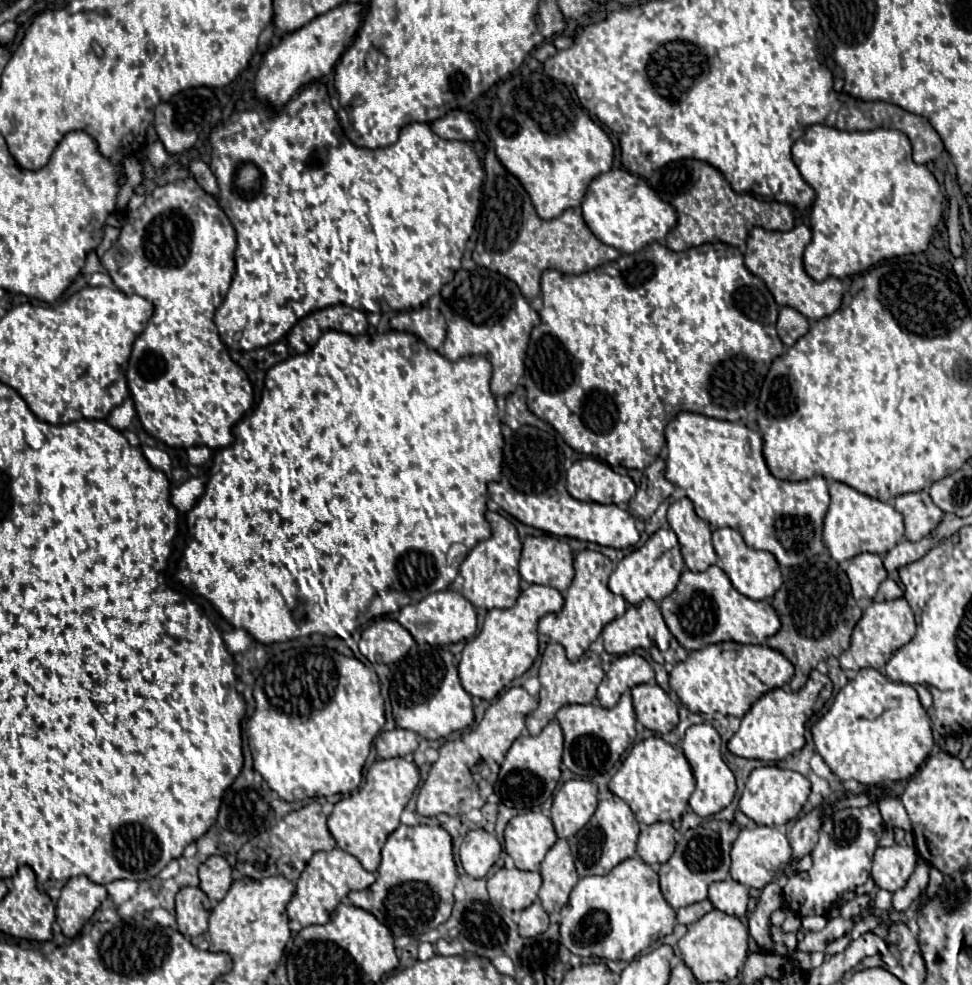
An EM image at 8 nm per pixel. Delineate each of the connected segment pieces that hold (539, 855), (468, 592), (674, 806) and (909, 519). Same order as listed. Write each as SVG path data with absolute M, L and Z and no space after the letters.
M528 812L512 818L504 832L506 852L518 870L538 870L546 852L556 844L554 824L542 812Z
M488 512L486 520L492 526L492 536L488 540L478 542L474 550L460 564L460 576L464 578L462 596L468 598L476 608L512 608L520 596L520 574L518 560L522 554L522 542L514 524L510 524L498 512Z
M652 736L630 750L608 788L632 808L638 822L678 822L694 792L694 776L682 750L664 742L660 736Z
M924 490L894 498L894 508L904 516L906 538L910 542L926 538L926 534L936 530L936 526L944 518L944 512L938 506L934 506L930 494Z

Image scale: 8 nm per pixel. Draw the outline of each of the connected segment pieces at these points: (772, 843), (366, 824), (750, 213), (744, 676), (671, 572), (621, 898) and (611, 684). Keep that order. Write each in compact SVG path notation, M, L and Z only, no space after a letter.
M756 826L754 830L742 828L738 838L732 844L732 868L730 874L736 882L762 890L766 884L774 882L784 866L788 866L792 860L792 848L788 842L788 836L780 832L778 828L768 826Z
M406 758L376 760L366 774L364 786L350 798L342 798L338 804L334 804L334 810L328 818L328 828L338 848L356 856L368 872L376 872L382 860L380 852L388 836L400 826L400 814L412 798L418 782L420 774L414 762Z
M702 160L670 162L656 170L648 182L654 192L662 200L670 202L678 212L676 228L666 238L666 246L674 252L706 242L724 242L734 248L744 248L746 236L754 226L780 232L794 228L794 214L790 204L758 202L750 194L734 192L722 172Z
M722 642L722 644L712 644L702 650L696 650L696 652L692 652L692 656L688 660L678 662L674 666L674 670L670 672L670 688L680 696L682 704L690 712L698 712L698 714L720 712L724 716L742 718L760 696L764 696L766 692L770 692L774 688L782 688L782 686L790 684L792 676L794 676L794 666L790 666L790 662L782 654L778 654L776 650L770 650L768 646Z
M658 530L642 548L636 548L618 564L618 568L610 576L608 586L614 594L620 594L630 604L638 604L644 598L652 598L656 604L660 604L660 600L664 600L676 588L682 570L684 560L676 534L672 530Z
M640 858L620 862L606 876L580 878L560 914L562 944L572 954L626 962L634 960L660 938L672 934L676 924L676 910L664 900L658 886L658 874Z
M628 654L616 658L612 662L612 668L606 672L606 678L598 686L598 702L604 708L614 708L620 696L628 688L634 688L638 684L646 684L654 680L652 666L638 654Z

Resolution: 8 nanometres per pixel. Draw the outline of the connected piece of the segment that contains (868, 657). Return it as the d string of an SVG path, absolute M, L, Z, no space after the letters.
M898 598L894 602L872 602L864 610L860 622L856 624L856 628L852 632L850 648L838 658L840 668L854 670L854 672L858 672L862 668L882 670L886 666L886 662L890 660L890 656L896 650L900 650L902 646L906 646L906 642L910 642L910 638L914 638L914 630L916 630L914 614L904 598Z

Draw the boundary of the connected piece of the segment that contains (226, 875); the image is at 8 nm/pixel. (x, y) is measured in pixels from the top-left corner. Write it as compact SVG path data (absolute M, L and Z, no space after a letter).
M210 856L200 866L200 888L210 900L222 900L232 882L232 868L224 856Z

